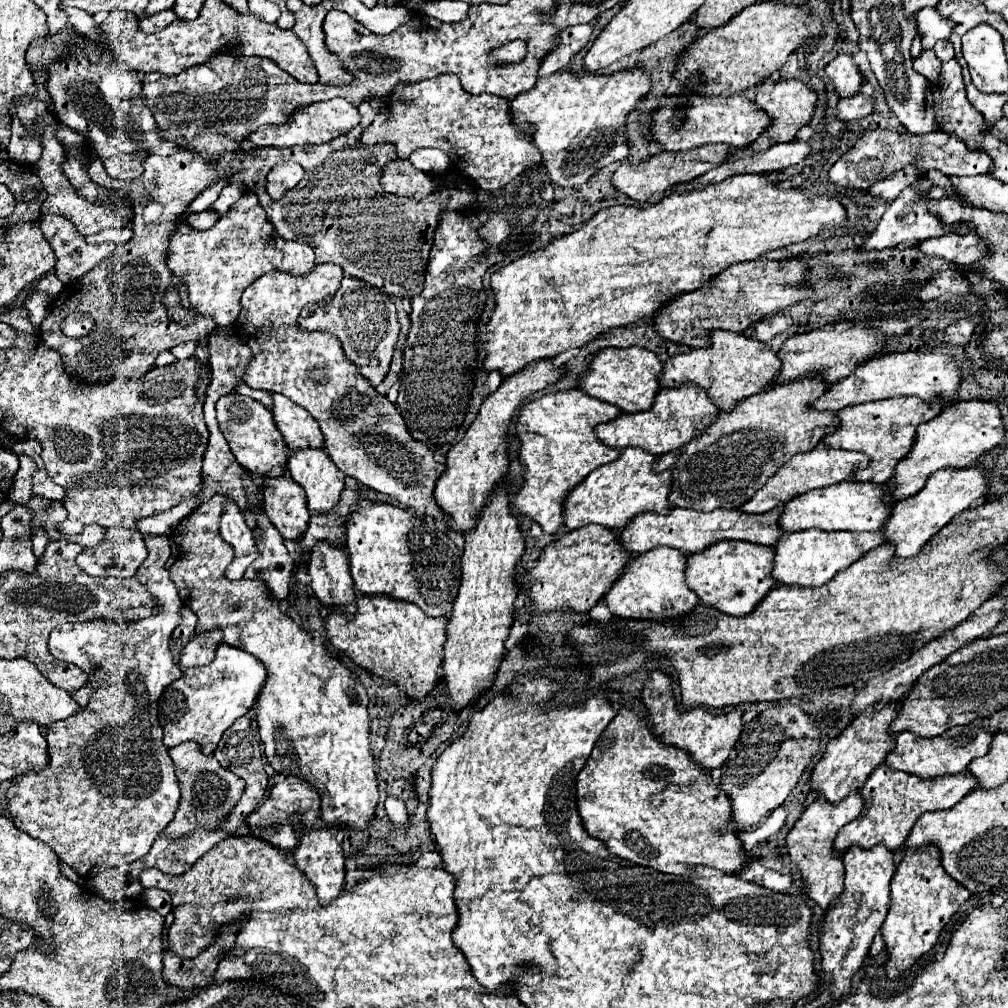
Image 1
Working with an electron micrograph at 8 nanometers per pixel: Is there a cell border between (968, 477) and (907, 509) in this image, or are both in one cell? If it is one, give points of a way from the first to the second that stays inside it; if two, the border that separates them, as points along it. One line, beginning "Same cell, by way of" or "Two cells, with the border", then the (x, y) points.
Same cell, by way of (926, 503)

